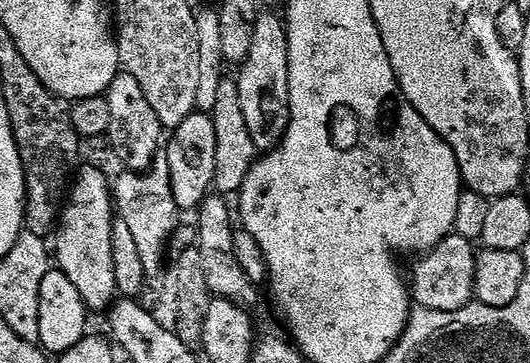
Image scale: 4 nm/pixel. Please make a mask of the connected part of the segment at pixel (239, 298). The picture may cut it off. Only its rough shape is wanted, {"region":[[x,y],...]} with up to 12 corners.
{"region":[[224,195],[196,213],[195,247],[214,297],[250,306],[258,285],[235,258]]}

